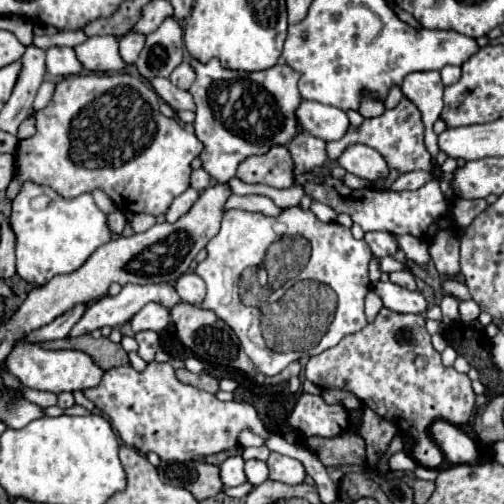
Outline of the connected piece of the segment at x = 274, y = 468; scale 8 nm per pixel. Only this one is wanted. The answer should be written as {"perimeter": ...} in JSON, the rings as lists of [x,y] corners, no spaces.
{"perimeter":[[[271,452],[269,460],[267,460],[267,466],[269,466],[269,478],[271,480],[277,480],[277,482],[283,482],[283,484],[303,484],[307,472],[303,468],[303,464],[295,458],[289,458],[289,456],[281,456],[277,452]]]}

